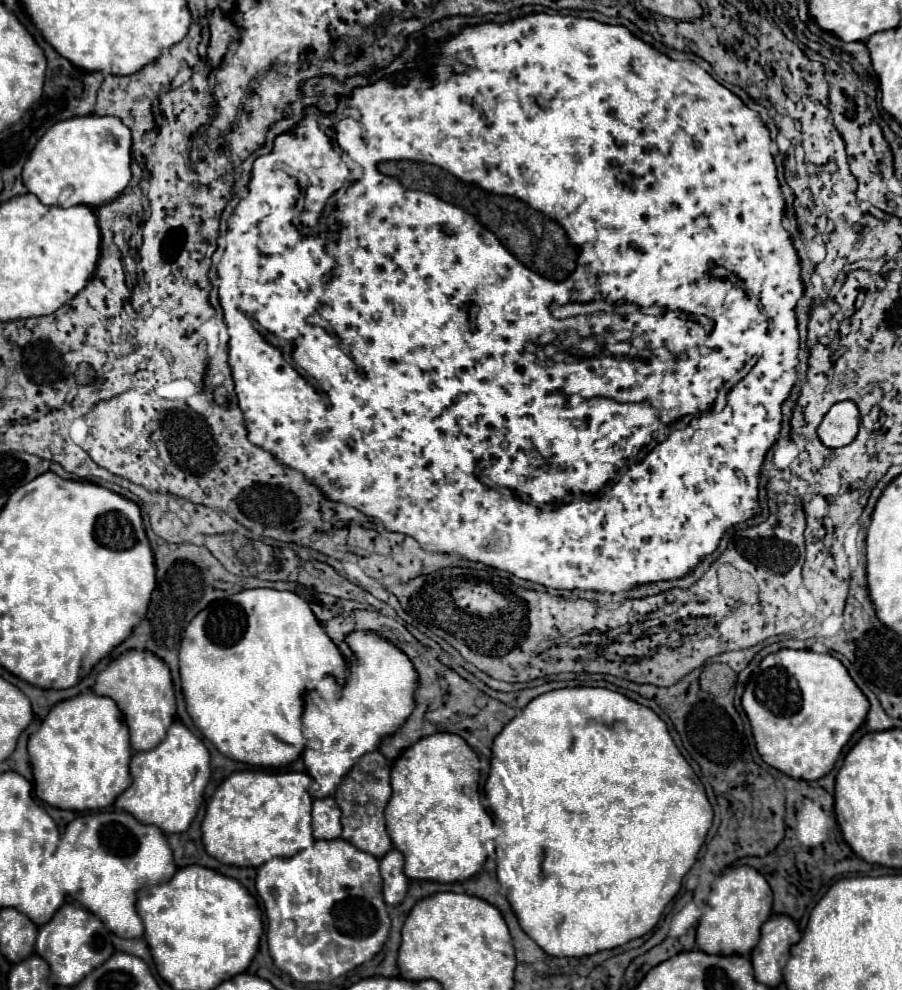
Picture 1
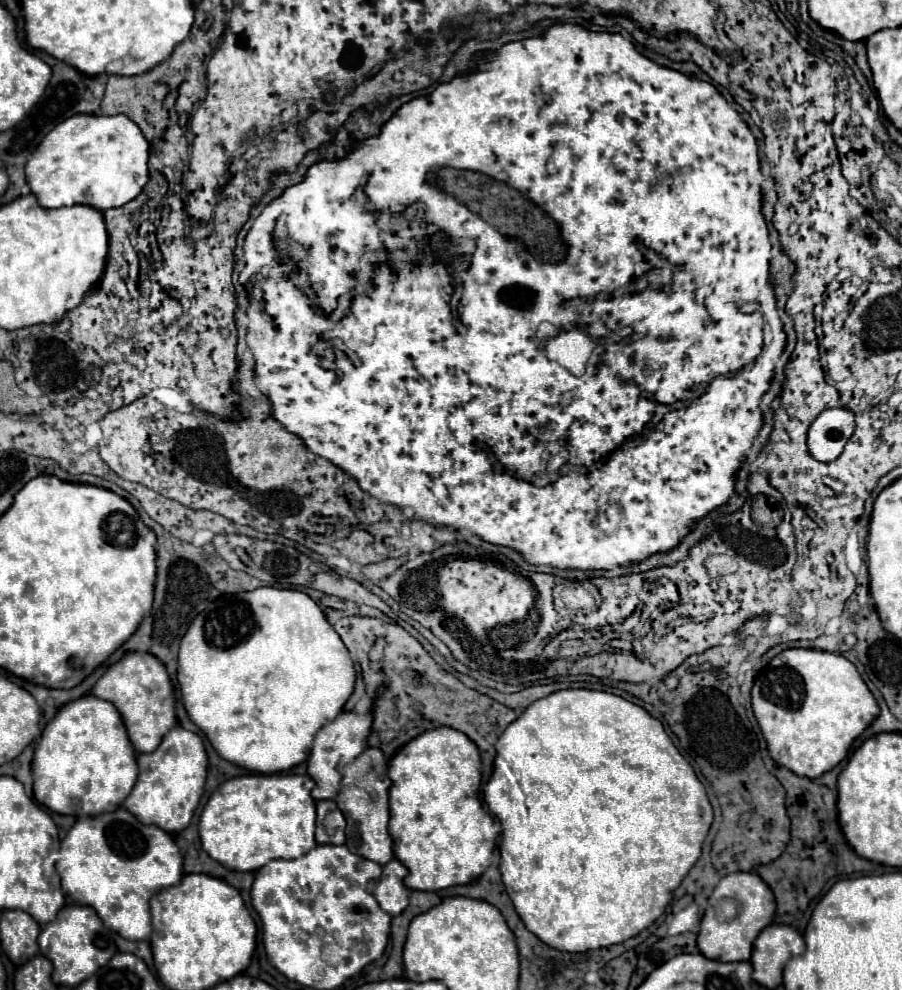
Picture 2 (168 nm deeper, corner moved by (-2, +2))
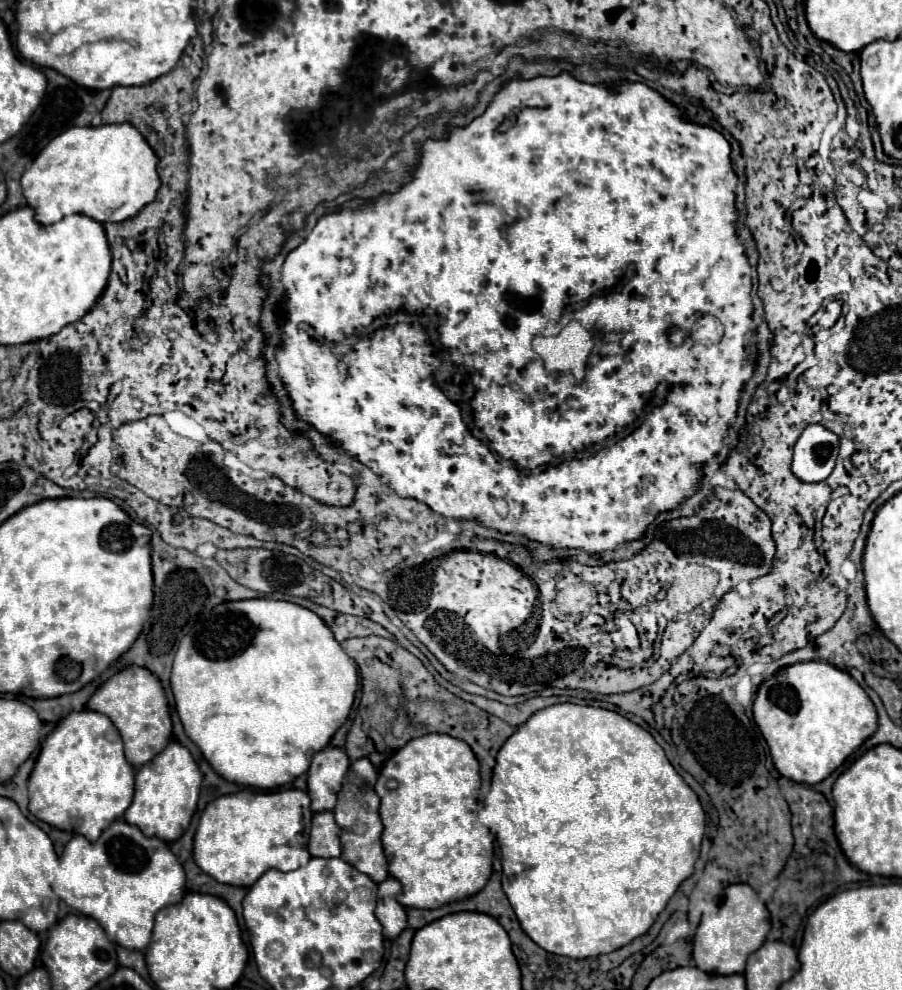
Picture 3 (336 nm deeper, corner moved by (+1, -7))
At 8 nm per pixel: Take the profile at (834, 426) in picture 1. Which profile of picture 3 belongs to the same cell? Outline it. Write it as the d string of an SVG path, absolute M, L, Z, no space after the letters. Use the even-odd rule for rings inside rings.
M822 424L806 426L794 446L792 472L802 482L826 480L838 458L838 444L840 438Z

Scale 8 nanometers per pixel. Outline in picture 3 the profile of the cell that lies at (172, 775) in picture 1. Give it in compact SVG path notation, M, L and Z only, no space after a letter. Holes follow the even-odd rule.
M170 742L152 762L136 770L136 792L130 808L124 812L124 820L138 826L144 836L158 836L164 842L174 842L190 826L198 804L200 784L202 772L198 770L188 748L180 742Z

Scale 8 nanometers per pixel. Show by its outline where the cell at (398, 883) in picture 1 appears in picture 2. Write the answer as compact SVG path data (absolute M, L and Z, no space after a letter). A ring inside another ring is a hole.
M391 859L387 865L383 865L383 875L375 889L375 899L389 915L401 915L409 905L409 889L403 885L407 873L407 867L397 859Z

